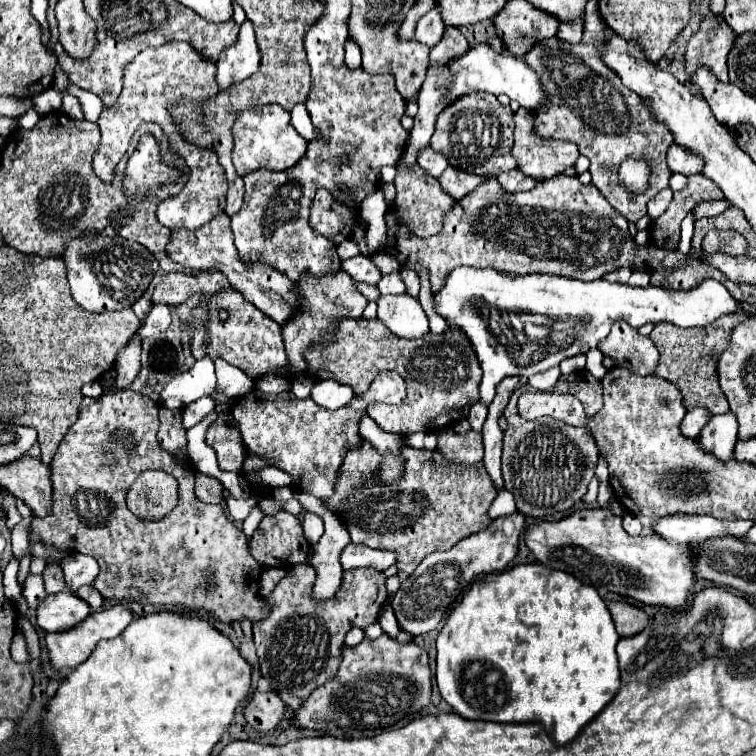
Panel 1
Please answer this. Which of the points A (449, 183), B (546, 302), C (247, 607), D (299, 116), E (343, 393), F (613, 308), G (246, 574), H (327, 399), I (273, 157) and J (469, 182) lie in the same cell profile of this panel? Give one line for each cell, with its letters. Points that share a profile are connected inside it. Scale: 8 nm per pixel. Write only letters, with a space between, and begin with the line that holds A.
A J
B F
C G
D
E H
I

